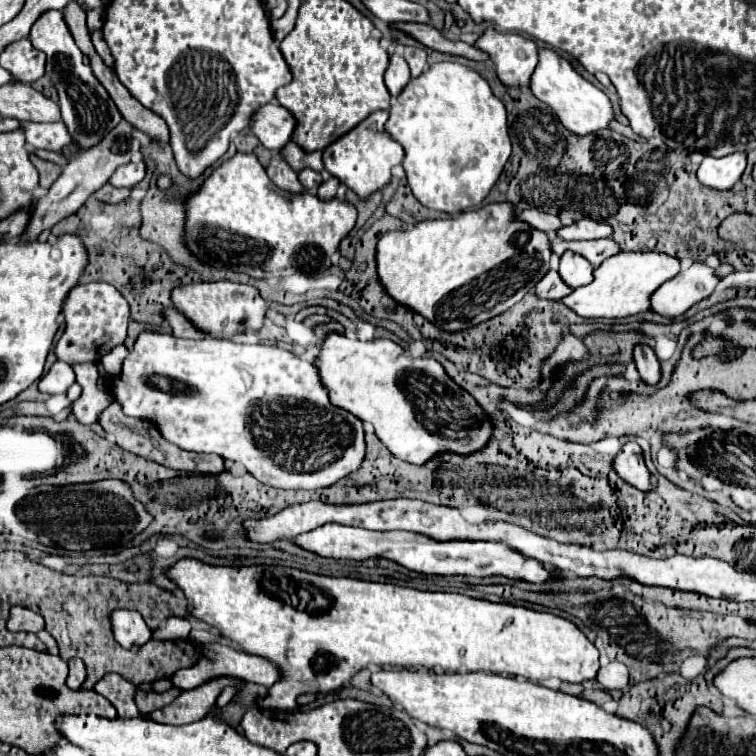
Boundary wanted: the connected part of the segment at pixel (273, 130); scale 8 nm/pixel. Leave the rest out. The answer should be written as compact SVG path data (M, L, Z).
M274 104L262 106L252 120L252 132L268 150L282 150L292 140L294 126L294 114Z

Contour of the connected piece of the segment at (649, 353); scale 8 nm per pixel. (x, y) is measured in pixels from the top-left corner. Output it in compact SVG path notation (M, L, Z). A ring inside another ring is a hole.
M636 344L634 346L634 362L644 382L656 384L660 380L660 364L654 354L654 350L648 344Z

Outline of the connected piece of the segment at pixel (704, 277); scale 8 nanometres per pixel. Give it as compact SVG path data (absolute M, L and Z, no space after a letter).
M694 262L654 292L650 308L662 316L680 316L696 302L708 298L718 282L720 276L716 276L714 268L704 262Z

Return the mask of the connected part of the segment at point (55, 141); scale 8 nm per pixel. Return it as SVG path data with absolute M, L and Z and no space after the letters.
M26 122L24 124L24 132L26 132L26 142L32 148L38 150L48 150L48 152L60 152L68 146L74 148L74 152L80 150L80 146L74 142L74 138L70 136L68 128L64 122L58 124L34 124L34 122Z

